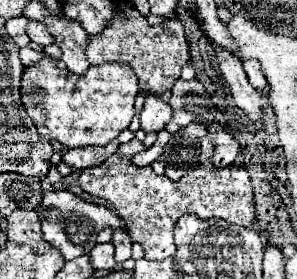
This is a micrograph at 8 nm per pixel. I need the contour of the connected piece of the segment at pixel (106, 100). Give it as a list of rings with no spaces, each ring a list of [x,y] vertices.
[[[52,58],[28,66],[22,74],[22,104],[46,140],[58,140],[68,148],[104,146],[128,128],[134,116],[134,100],[138,94],[138,78],[128,64],[106,62],[90,66],[86,74],[76,76],[60,70]]]

